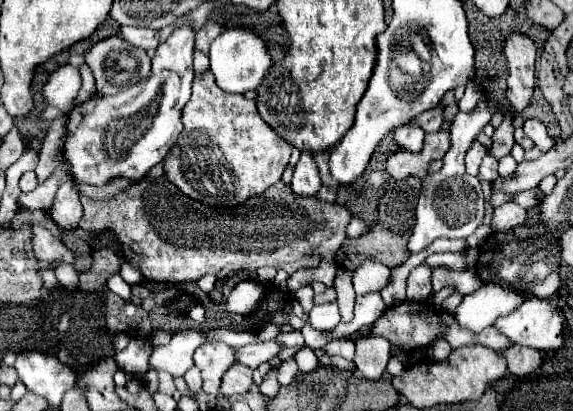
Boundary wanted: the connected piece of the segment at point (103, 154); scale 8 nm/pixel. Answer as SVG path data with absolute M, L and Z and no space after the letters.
M182 26L158 46L152 58L152 74L142 82L142 90L130 102L118 106L112 104L112 96L92 96L88 102L70 110L62 154L70 164L74 182L92 186L104 186L114 178L140 182L152 166L166 158L184 128L180 118L194 78L194 34L190 26Z

